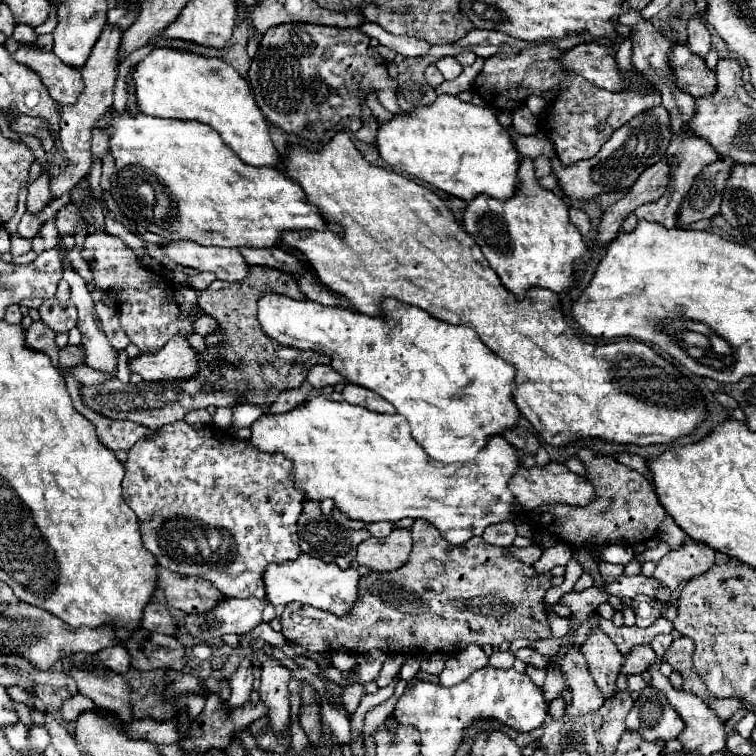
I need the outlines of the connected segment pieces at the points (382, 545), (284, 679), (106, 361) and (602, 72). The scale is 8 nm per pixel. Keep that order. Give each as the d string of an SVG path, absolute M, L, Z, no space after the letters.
M395 529L385 539L369 537L357 549L355 561L373 571L395 571L401 569L411 553L413 539L409 529Z
M261 655L261 701L269 707L269 721L277 735L289 725L289 691L287 683L291 679L291 671L281 665L281 661Z
M65 261L63 279L69 283L71 301L75 303L75 307L79 311L77 329L83 335L79 347L85 351L85 365L89 365L91 369L115 375L117 373L117 351L111 347L111 343L105 337L101 321L95 313L95 301L91 299L83 277L79 277L71 269L69 261Z
M597 43L577 45L565 51L565 57L561 57L561 65L565 65L565 69L573 73L583 75L587 81L595 83L601 89L619 91L623 87L623 77L615 61L615 47Z

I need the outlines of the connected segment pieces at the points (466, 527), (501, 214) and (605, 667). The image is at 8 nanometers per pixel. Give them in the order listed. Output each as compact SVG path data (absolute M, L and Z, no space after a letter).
M325 395L313 397L309 403L281 415L263 415L253 425L251 443L261 451L283 453L293 461L293 479L299 489L305 491L307 499L333 499L335 507L351 519L373 523L391 521L397 523L403 517L425 519L433 523L441 537L451 545L463 545L473 535L483 535L487 525L511 521L519 513L519 503L507 489L507 481L515 475L521 465L519 451L509 445L503 437L491 437L487 447L477 455L477 461L469 465L443 465L433 461L419 443L411 437L411 429L401 415L383 415L367 411L351 403L335 403Z
M521 159L519 187L511 199L495 201L487 195L479 195L469 201L463 229L477 241L491 269L517 299L525 297L531 287L569 293L577 285L573 265L587 253L587 245L579 229L569 221L563 199L537 183L531 159Z
M593 631L579 649L587 659L589 671L597 687L601 689L603 697L605 699L613 697L613 693L617 693L615 681L621 673L621 665L625 657L619 653L619 649L613 645L613 641L603 631Z

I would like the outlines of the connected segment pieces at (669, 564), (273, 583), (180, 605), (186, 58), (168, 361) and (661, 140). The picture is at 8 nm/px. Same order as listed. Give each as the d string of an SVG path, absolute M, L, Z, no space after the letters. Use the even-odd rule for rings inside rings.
M685 543L675 551L669 551L655 567L655 579L659 581L657 601L669 603L671 593L695 575L705 573L715 561L715 551L703 543Z
M301 553L295 561L289 561L283 565L269 565L265 571L265 589L267 589L269 603L275 607L277 605L285 607L291 601L299 601L299 603L307 603L311 607L335 613L339 617L345 617L359 599L359 591L357 591L359 579L361 575L353 567L343 571L335 563L325 563L317 557Z
M157 567L159 571L159 589L165 593L167 603L185 613L207 613L223 601L219 589L213 589L209 581L201 577L185 577L179 573L169 573L165 567Z
M153 47L153 51L141 63L137 63L133 79L141 113L151 117L201 121L215 129L225 145L229 145L245 163L255 167L281 165L283 159L269 137L267 119L257 107L247 81L221 59L167 47Z
M173 337L159 353L143 353L131 359L129 367L145 381L189 379L199 371L199 353L183 337Z
M655 105L653 109L647 109L645 113L633 117L629 125L617 129L617 133L613 133L613 137L603 145L601 153L597 153L597 157L591 157L589 161L561 165L557 155L553 155L551 157L553 175L559 181L561 195L571 199L591 199L593 195L601 195L601 193L627 191L649 165L665 157L669 141L671 141L669 113L663 105Z

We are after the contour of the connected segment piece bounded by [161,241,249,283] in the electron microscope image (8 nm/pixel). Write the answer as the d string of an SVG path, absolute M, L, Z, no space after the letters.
M171 241L171 245L165 245L161 249L171 261L197 271L211 271L217 275L217 279L229 283L243 281L249 271L249 265L237 249L203 247L193 241Z

